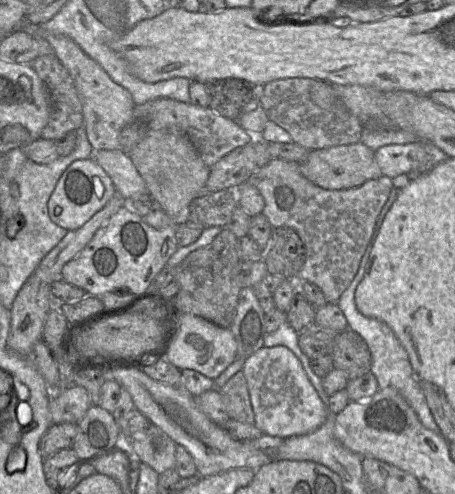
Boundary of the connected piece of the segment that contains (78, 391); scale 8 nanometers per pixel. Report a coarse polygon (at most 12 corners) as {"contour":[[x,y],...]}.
{"contour":[[70,385],[49,402],[51,425],[79,423],[91,407]]}

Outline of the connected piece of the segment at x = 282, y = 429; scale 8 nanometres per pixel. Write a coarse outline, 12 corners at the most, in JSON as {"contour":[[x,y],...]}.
{"contour":[[285,346],[242,372],[263,434],[309,434],[327,406]]}

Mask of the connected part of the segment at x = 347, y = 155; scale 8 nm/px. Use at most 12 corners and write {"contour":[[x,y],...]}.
{"contour":[[360,142],[312,150],[300,172],[327,190],[383,175]]}

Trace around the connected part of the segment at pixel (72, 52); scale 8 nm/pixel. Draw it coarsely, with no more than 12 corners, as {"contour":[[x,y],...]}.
{"contour":[[23,26],[74,79],[93,150],[121,149],[136,104],[75,41]]}

